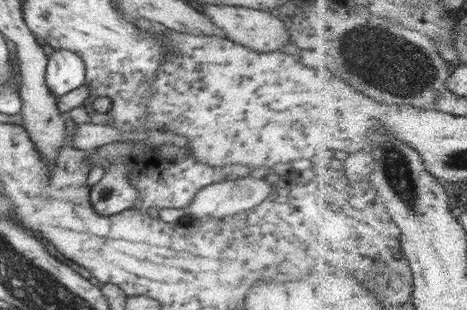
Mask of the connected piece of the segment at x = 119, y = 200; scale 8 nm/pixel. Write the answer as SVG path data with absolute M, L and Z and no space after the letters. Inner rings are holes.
M128 164L106 168L102 180L90 187L89 198L94 212L114 215L131 209L138 201L138 190L128 180Z

